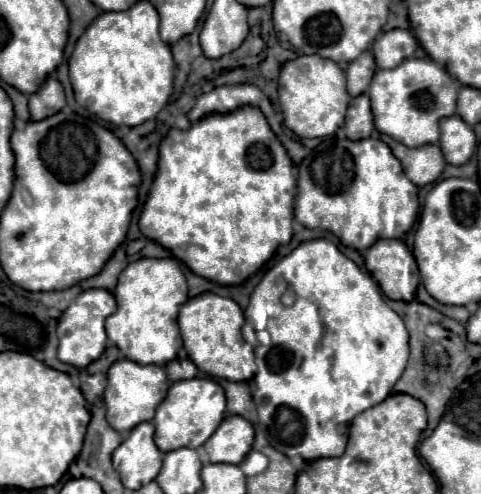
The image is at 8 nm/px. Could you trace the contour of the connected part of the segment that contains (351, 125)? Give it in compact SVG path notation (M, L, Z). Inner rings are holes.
M366 94L356 96L350 100L344 134L348 140L362 140L368 138L374 130L374 120L370 112L370 98Z

